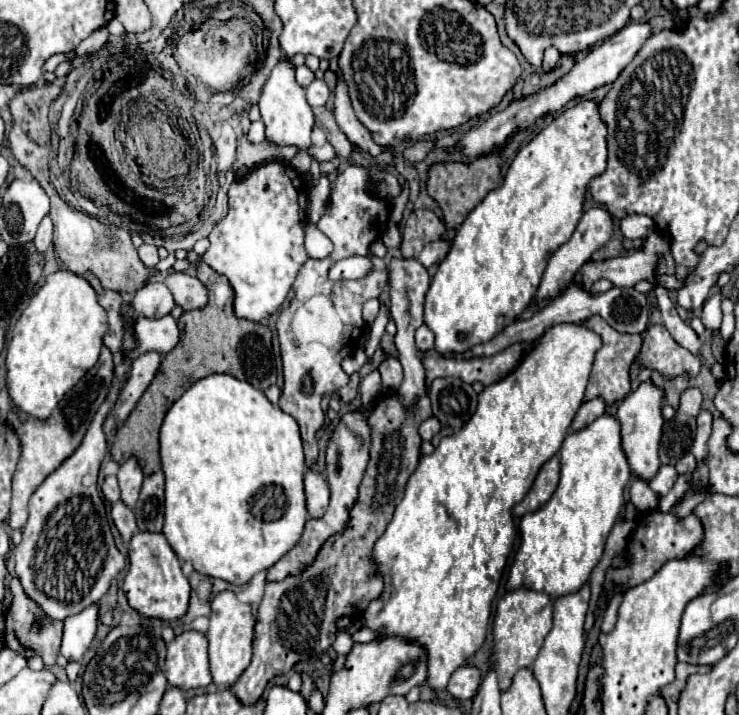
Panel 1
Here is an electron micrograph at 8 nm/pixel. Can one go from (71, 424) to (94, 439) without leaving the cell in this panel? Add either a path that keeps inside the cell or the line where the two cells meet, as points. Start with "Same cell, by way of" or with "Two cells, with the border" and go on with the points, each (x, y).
Two cells, with the border (49, 475), (80, 446), (96, 411), (106, 400), (111, 385)

